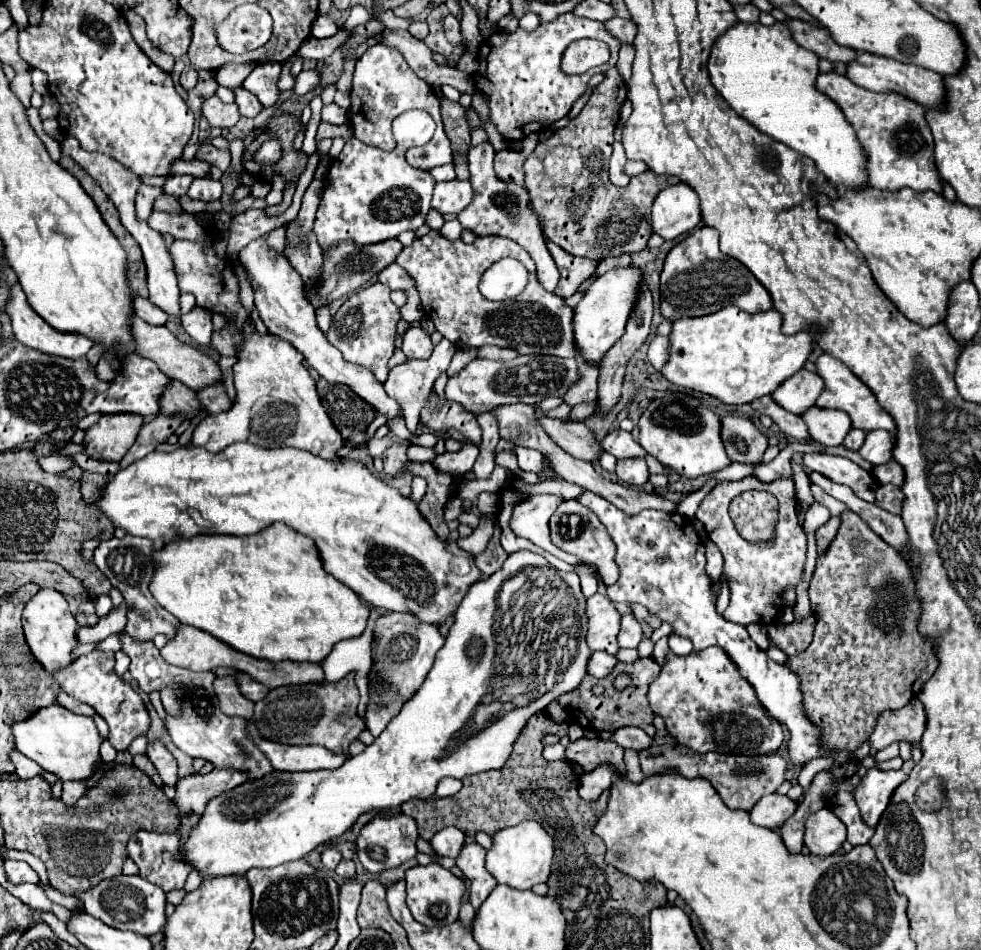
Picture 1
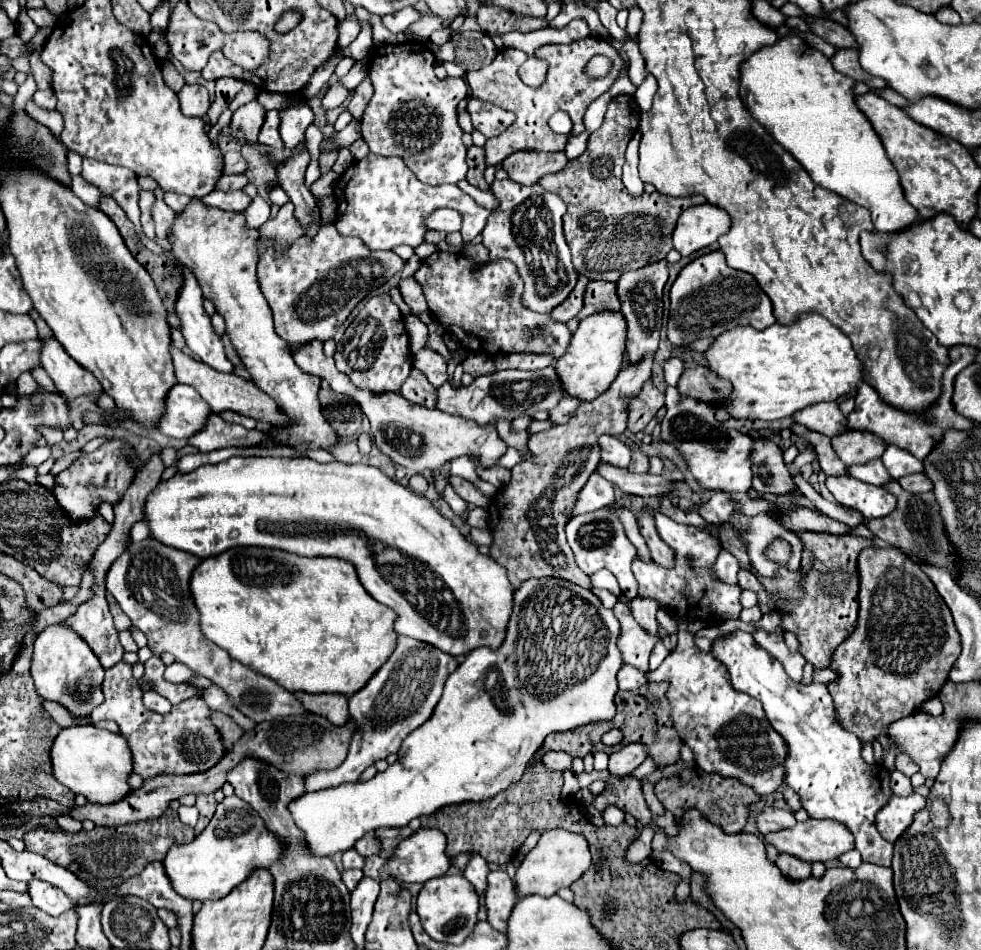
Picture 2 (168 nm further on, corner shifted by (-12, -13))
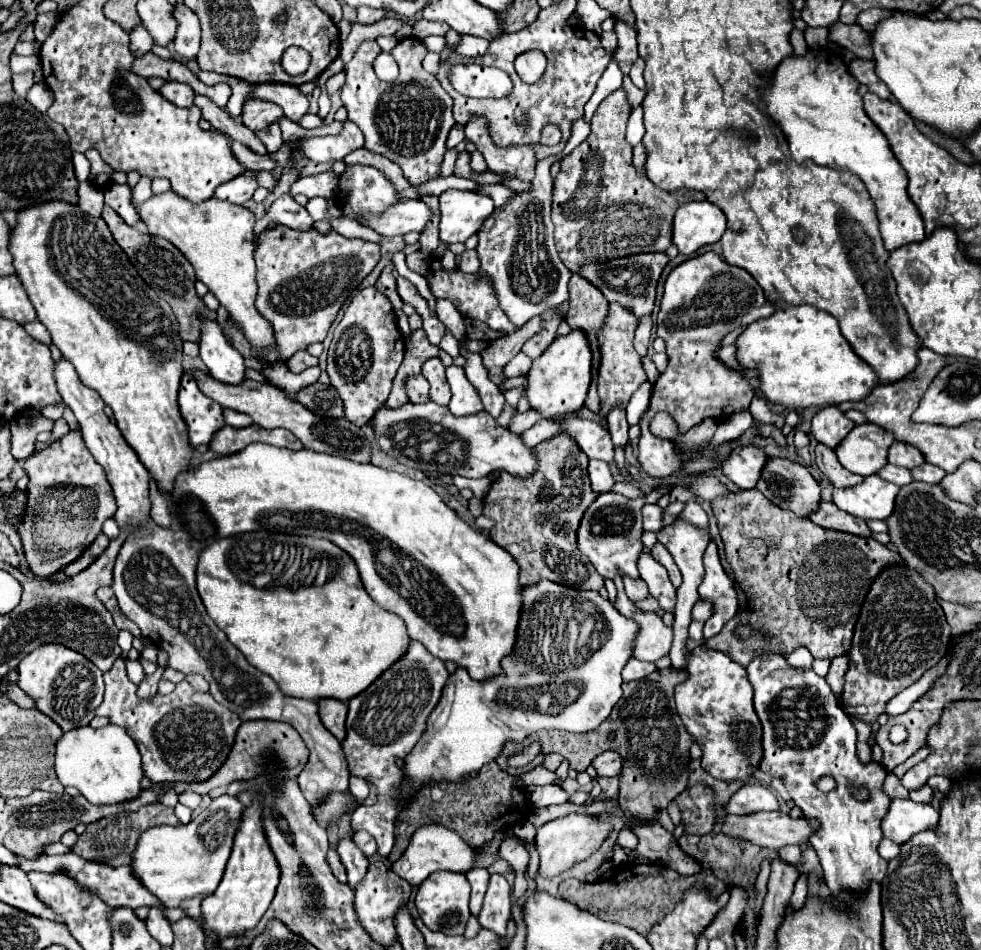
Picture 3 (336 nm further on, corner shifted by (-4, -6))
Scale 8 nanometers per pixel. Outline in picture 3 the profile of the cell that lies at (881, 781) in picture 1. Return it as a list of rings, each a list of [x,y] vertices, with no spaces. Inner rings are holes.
[[[893,798],[887,816],[881,820],[881,830],[885,838],[903,844],[915,832],[935,826],[937,820],[939,812],[931,804],[913,802],[911,798]]]

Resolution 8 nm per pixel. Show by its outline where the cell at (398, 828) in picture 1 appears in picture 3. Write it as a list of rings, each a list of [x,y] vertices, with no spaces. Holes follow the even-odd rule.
[[[425,824],[425,826],[419,826],[415,830],[415,834],[409,840],[407,850],[393,864],[393,870],[403,880],[407,880],[411,886],[419,886],[429,874],[433,874],[437,870],[467,872],[469,868],[473,868],[473,858],[475,858],[475,850],[471,846],[463,844],[463,840],[459,840],[459,836],[455,836],[455,832],[451,832],[447,826],[443,826],[443,824]]]

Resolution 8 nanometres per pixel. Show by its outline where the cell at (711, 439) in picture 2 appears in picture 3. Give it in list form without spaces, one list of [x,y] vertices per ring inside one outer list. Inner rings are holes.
[[[737,444],[725,458],[721,458],[719,470],[741,490],[749,490],[759,480],[759,472],[767,460],[767,454],[751,444]]]

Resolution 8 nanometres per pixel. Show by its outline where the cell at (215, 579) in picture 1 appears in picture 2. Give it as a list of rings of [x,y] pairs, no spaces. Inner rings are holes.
[[[235,547],[201,561],[191,577],[191,593],[201,613],[205,637],[239,663],[275,679],[291,693],[339,693],[351,697],[395,651],[395,611],[377,603],[359,583],[355,565],[343,559],[301,557],[265,547]]]

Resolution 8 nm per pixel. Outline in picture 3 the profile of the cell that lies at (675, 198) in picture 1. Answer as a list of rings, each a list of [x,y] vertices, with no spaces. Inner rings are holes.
[[[687,202],[675,212],[673,220],[673,244],[681,254],[693,254],[695,250],[721,240],[725,232],[725,214],[713,202]]]

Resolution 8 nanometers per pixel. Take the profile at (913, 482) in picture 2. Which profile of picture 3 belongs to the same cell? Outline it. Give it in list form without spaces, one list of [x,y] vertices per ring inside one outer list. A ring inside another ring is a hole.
[[[921,464],[921,466],[917,466],[917,468],[911,470],[911,476],[913,476],[913,480],[919,480],[919,482],[937,484],[945,476],[945,470],[935,468],[931,464]]]

